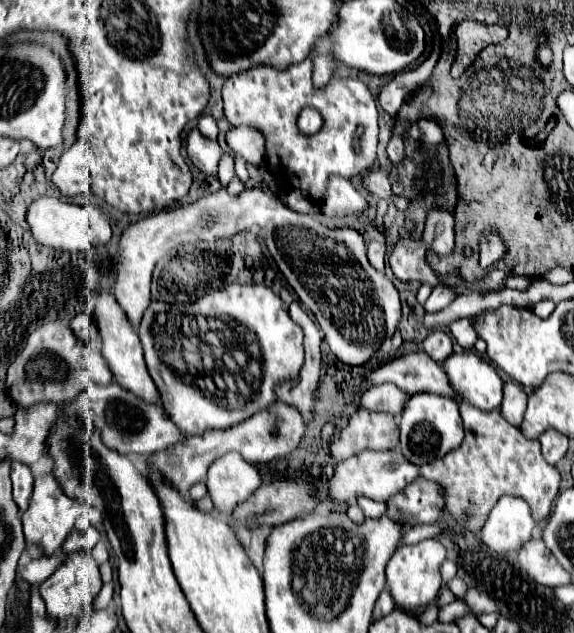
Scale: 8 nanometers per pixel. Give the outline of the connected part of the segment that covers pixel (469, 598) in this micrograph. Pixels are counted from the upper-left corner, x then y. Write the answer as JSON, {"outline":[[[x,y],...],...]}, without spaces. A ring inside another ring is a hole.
{"outline":[[[473,587],[467,589],[467,593],[461,597],[461,601],[469,607],[469,611],[471,611],[473,615],[497,611],[497,605],[493,603],[493,599],[489,599],[485,593],[479,593],[479,591],[473,589]]]}

